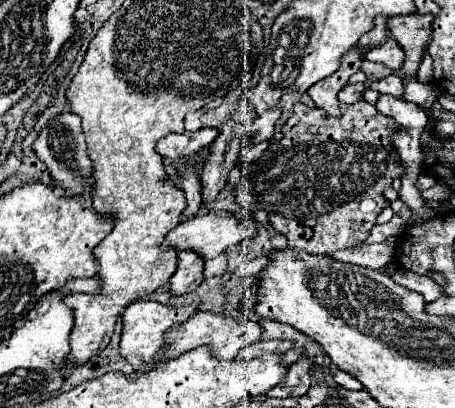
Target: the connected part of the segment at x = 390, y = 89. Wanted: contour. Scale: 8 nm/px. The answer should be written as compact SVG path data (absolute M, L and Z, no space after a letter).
M391 73L389 77L385 77L385 79L379 79L377 83L373 83L373 85L369 85L371 89L375 89L375 91L379 91L379 93L389 93L389 95L393 95L393 97L401 97L403 95L403 79L399 77L399 75L395 75L395 73Z

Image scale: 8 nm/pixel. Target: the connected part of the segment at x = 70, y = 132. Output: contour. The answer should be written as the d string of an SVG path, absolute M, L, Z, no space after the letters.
M65 109L57 117L45 123L39 137L33 143L35 155L45 163L51 179L55 185L63 187L69 195L83 197L83 205L91 207L91 195L95 191L95 179L93 179L93 161L87 157L87 143L81 129L81 117L73 111Z

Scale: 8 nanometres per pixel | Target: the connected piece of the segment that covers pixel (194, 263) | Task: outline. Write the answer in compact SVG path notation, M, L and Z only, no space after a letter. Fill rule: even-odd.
M193 251L177 253L177 271L169 279L169 291L179 297L191 293L203 281L203 259Z

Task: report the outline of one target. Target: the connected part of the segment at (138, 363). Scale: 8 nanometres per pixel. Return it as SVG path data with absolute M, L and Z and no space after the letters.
M135 301L131 303L125 313L123 313L123 331L121 331L121 343L119 343L119 353L121 357L133 367L139 369L143 367L143 363L151 361L151 357L157 355L157 351L163 347L165 341L165 331L181 321L185 321L187 317L191 317L195 313L195 305L185 305L179 309L161 305L157 301Z

